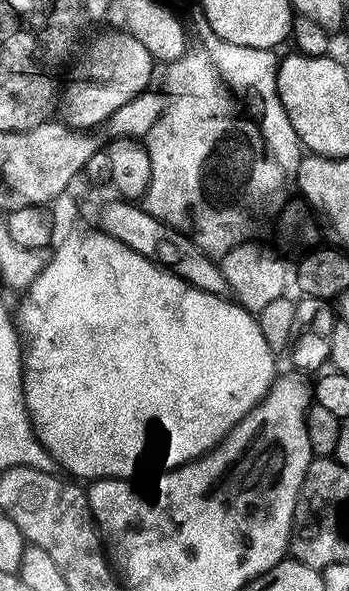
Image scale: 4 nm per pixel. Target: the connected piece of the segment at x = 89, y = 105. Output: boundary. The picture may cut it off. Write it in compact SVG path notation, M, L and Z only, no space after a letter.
M126 31L103 33L91 41L91 46L83 53L83 58L71 73L71 82L61 89L62 120L72 129L90 131L102 121L107 121L117 107L144 92L151 81L153 62L145 46L137 43L133 35Z

